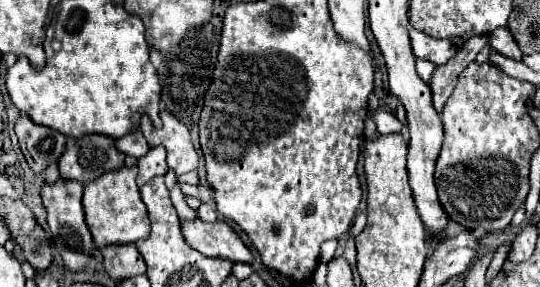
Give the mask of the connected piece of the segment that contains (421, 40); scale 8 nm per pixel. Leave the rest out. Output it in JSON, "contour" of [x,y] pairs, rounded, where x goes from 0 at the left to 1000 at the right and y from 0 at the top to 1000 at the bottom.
{"contour":[[[770,101],[759,108],[759,136],[763,136],[763,178],[774,206],[789,206],[789,213],[800,213],[804,226],[819,226],[826,206],[841,199],[844,164],[833,143],[804,136]]]}

